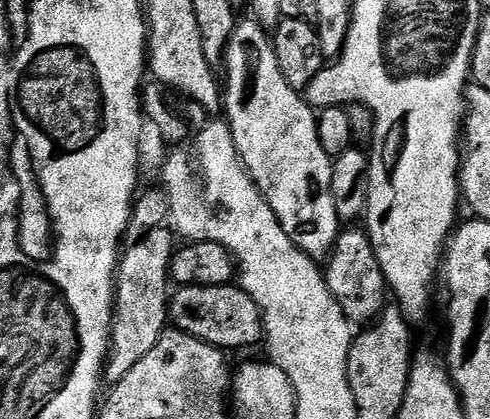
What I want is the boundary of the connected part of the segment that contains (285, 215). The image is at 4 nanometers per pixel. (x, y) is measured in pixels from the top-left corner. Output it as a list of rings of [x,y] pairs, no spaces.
[[[239,21],[226,45],[224,67],[224,121],[230,127],[234,147],[262,198],[272,208],[280,228],[308,257],[322,260],[334,249],[340,233],[340,219],[332,200],[332,155],[324,152],[318,135],[316,110],[299,91],[293,90],[280,72],[271,35],[257,22]]]

